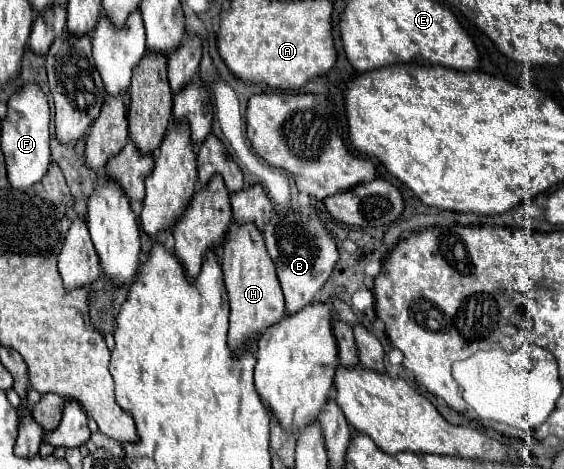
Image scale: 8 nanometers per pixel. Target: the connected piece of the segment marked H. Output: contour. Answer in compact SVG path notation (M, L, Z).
M231 220L227 236L221 248L221 266L225 274L225 288L231 304L229 318L229 346L235 350L245 348L245 342L251 340L251 350L257 348L257 340L263 330L285 316L285 298L275 274L273 260L265 248L263 234L253 222L239 224Z

